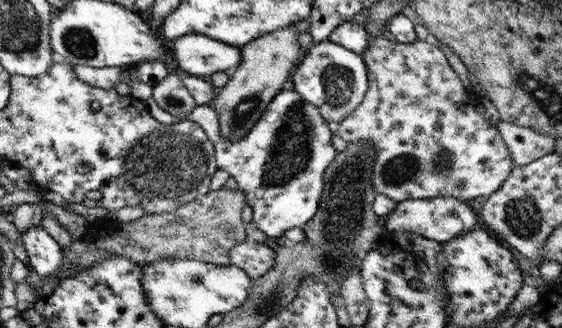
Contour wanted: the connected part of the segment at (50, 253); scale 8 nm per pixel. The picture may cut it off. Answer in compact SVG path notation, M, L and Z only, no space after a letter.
M32 226L21 233L21 246L26 252L28 261L28 270L35 271L43 279L48 277L61 264L61 247L41 228L41 226Z

